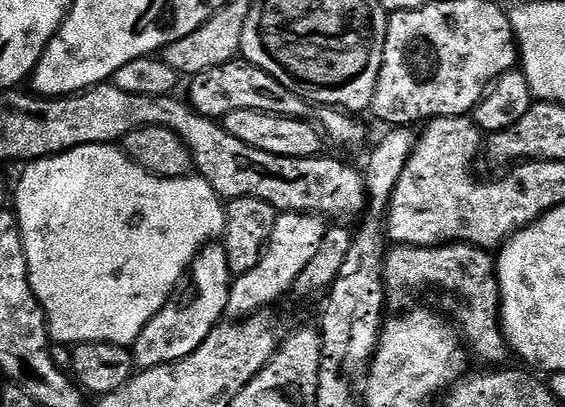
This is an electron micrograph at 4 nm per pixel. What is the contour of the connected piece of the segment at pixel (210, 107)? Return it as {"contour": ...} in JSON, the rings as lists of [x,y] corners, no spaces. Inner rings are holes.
{"contour":[[[233,61],[214,69],[206,69],[206,73],[191,76],[189,83],[192,84],[188,87],[188,95],[186,94],[187,102],[191,110],[207,119],[223,120],[224,116],[234,113],[234,109],[254,109],[287,119],[303,119],[310,110],[308,100],[298,97],[298,93],[286,89],[286,85],[270,77],[270,73],[247,61]]]}

